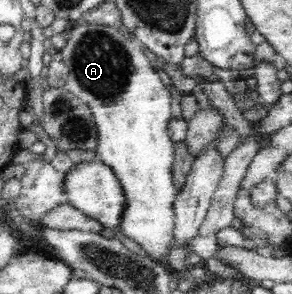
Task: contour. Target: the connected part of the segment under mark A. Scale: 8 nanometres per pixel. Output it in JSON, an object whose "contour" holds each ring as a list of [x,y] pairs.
{"contour":[[[87,19],[72,23],[65,47],[58,53],[69,71],[64,89],[91,108],[99,134],[100,145],[95,152],[97,160],[115,171],[125,190],[127,207],[119,225],[121,233],[139,243],[151,259],[165,263],[169,255],[168,243],[174,237],[173,202],[177,195],[172,178],[174,141],[168,134],[168,123],[172,118],[172,93],[159,79],[155,63],[144,55],[143,45],[132,36],[125,36],[118,28],[92,23]]]}

